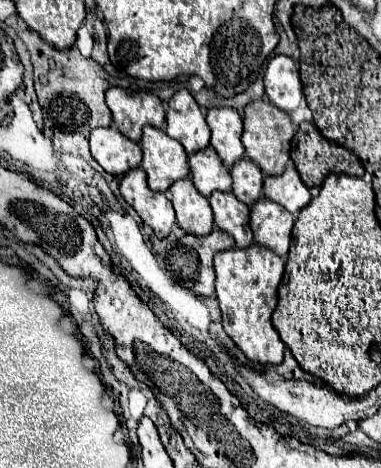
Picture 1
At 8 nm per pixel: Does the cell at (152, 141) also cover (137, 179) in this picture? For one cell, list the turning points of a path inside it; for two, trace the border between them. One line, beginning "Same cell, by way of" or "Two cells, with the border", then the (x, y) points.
Two cells, with the border (141, 167), (143, 168), (143, 171), (147, 173), (147, 183), (149, 189), (151, 189), (151, 191), (167, 194)

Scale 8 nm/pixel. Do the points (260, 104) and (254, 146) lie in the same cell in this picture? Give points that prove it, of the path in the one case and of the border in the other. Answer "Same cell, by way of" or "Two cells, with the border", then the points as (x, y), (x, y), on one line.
Same cell, by way of (260, 145)

